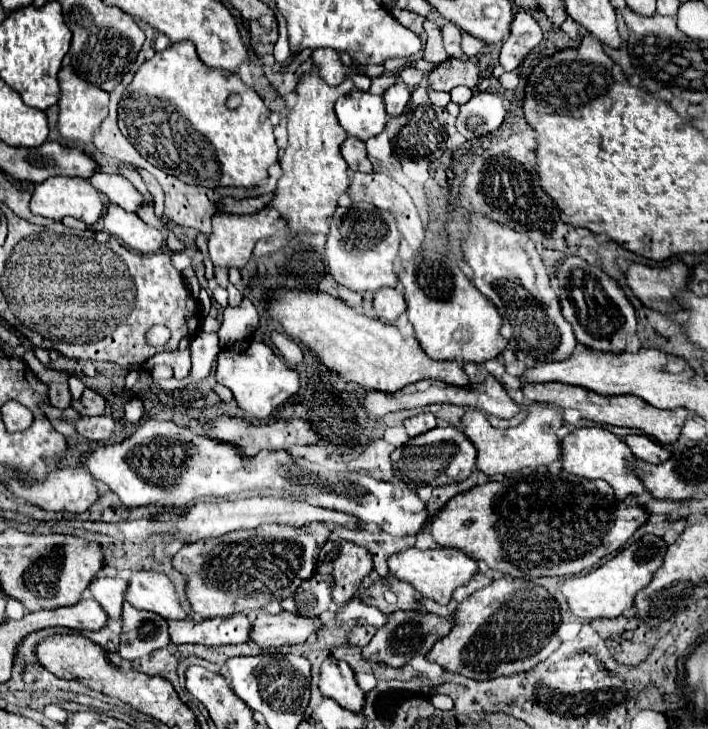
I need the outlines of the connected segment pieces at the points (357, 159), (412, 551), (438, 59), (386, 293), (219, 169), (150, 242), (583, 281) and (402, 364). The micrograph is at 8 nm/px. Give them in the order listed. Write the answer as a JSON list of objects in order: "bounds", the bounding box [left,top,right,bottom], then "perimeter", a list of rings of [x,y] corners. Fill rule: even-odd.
[{"bounds":[340,137,372,173],"perimeter":[[[348,137],[340,149],[342,149],[342,157],[346,159],[346,163],[350,165],[352,171],[362,171],[362,173],[372,171],[372,163],[366,155],[366,143],[364,141],[360,141],[356,137]]]},{"bounds":[388,547,480,605],"perimeter":[[[410,547],[406,551],[394,553],[388,563],[390,563],[392,575],[396,575],[402,581],[408,581],[416,591],[420,591],[428,599],[434,599],[440,605],[446,605],[458,587],[468,585],[472,577],[480,573],[478,561],[474,561],[464,551],[454,549],[454,547],[436,547],[436,549],[426,549],[426,551]]]},{"bounds":[424,21,448,63],"perimeter":[[[428,21],[424,23],[424,29],[428,33],[428,41],[426,41],[426,49],[424,49],[424,59],[426,61],[434,61],[434,63],[442,63],[448,59],[448,53],[442,45],[442,33],[440,33],[440,27],[434,23],[434,21]]]},{"bounds":[374,287,406,323],"perimeter":[[[382,287],[374,293],[374,311],[378,319],[394,323],[404,309],[406,309],[404,297],[396,293],[392,287]]]},{"bounds":[118,41,278,189],"perimeter":[[[182,41],[170,45],[168,49],[156,53],[152,59],[142,63],[120,101],[118,125],[120,131],[126,133],[126,139],[134,143],[136,151],[144,159],[148,159],[150,163],[154,163],[154,167],[162,171],[170,171],[170,175],[178,175],[178,179],[186,183],[198,183],[202,187],[252,189],[268,177],[268,167],[278,163],[278,147],[274,143],[268,115],[270,111],[266,109],[264,101],[236,75],[222,69],[206,69],[204,63],[198,59],[194,45],[190,41]],[[234,89],[236,95],[242,97],[242,105],[236,109],[228,109],[228,93],[232,95]]]},{"bounds":[104,205,166,255],"perimeter":[[[108,205],[104,217],[104,227],[112,237],[116,237],[124,247],[140,253],[140,255],[154,255],[162,249],[166,237],[160,229],[146,225],[136,213],[128,213],[118,205]]]},{"bounds":[556,257,636,355],"perimeter":[[[580,257],[564,259],[556,269],[556,277],[560,281],[562,315],[574,327],[576,341],[592,351],[616,355],[626,351],[628,337],[636,333],[636,315],[624,291],[596,265],[590,265]]]},{"bounds":[268,289,468,393],"perimeter":[[[286,289],[274,291],[270,295],[268,315],[274,321],[282,323],[288,337],[296,337],[306,347],[316,351],[330,371],[336,371],[344,379],[354,381],[366,389],[394,393],[426,377],[442,379],[460,387],[468,383],[466,373],[462,371],[462,365],[458,361],[430,359],[416,337],[404,337],[398,327],[358,313],[328,293]]]}]

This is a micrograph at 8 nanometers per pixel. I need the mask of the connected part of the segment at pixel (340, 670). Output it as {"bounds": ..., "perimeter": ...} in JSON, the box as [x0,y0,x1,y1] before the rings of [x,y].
{"bounds":[320,661,364,711],"perimeter":[[[324,661],[320,669],[322,695],[338,701],[342,707],[350,711],[360,711],[364,703],[364,693],[358,687],[354,673],[346,661]]]}

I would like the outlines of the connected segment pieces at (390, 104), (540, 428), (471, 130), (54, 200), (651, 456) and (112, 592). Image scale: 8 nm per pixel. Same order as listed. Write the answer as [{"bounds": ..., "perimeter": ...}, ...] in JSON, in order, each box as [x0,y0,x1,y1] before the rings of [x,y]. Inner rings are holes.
[{"bounds":[384,81,410,115],"perimeter":[[[398,81],[396,85],[392,85],[392,87],[384,93],[384,103],[386,103],[388,115],[400,115],[400,113],[406,109],[408,101],[410,101],[410,91],[408,91],[408,87],[406,87],[404,83],[400,83],[400,81]]]},{"bounds":[462,403,564,475],"perimeter":[[[532,403],[528,407],[526,419],[520,425],[508,429],[492,427],[486,415],[478,409],[468,409],[462,419],[462,429],[466,431],[466,437],[470,437],[470,441],[478,447],[476,467],[486,475],[508,475],[524,467],[540,467],[558,461],[562,457],[562,441],[556,437],[556,431],[562,425],[564,411],[542,403]]]},{"bounds":[456,93,506,137],"perimeter":[[[476,93],[464,105],[460,105],[460,115],[456,119],[456,129],[466,137],[482,137],[496,131],[506,117],[504,103],[494,93]]]},{"bounds":[30,177,104,225],"perimeter":[[[50,177],[44,183],[34,187],[30,209],[32,209],[34,215],[48,217],[48,219],[54,219],[54,221],[60,221],[62,217],[70,215],[70,217],[76,217],[76,219],[84,221],[86,225],[94,225],[100,219],[100,215],[104,213],[104,201],[102,201],[100,191],[94,189],[86,179]]]},{"bounds":[624,435,670,463],"perimeter":[[[628,435],[624,443],[632,449],[632,453],[646,463],[664,463],[670,457],[670,451],[660,443],[652,441],[646,435]]]},{"bounds":[90,575,128,619],"perimeter":[[[122,575],[100,577],[90,583],[90,591],[92,591],[94,599],[110,615],[110,619],[118,619],[122,615],[126,587],[128,587],[128,579],[124,579]]]}]

